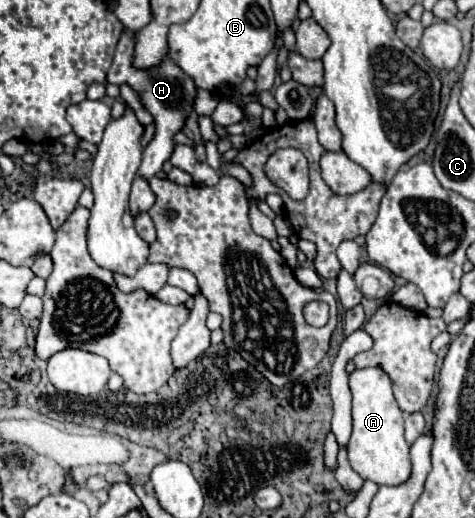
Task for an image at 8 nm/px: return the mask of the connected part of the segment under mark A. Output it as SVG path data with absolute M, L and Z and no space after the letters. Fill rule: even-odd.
M379 368L355 370L349 376L349 386L353 392L353 434L347 444L351 468L379 486L403 484L411 474L409 444L403 438L403 412L393 398L387 374Z

